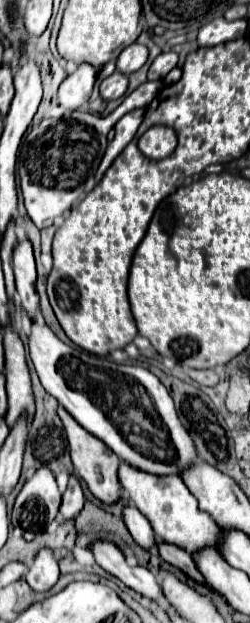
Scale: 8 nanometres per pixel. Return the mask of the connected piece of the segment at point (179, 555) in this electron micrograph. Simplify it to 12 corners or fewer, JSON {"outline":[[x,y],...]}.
{"outline":[[157,543],[163,561],[179,567],[183,573],[201,579],[193,557],[173,543]]}

